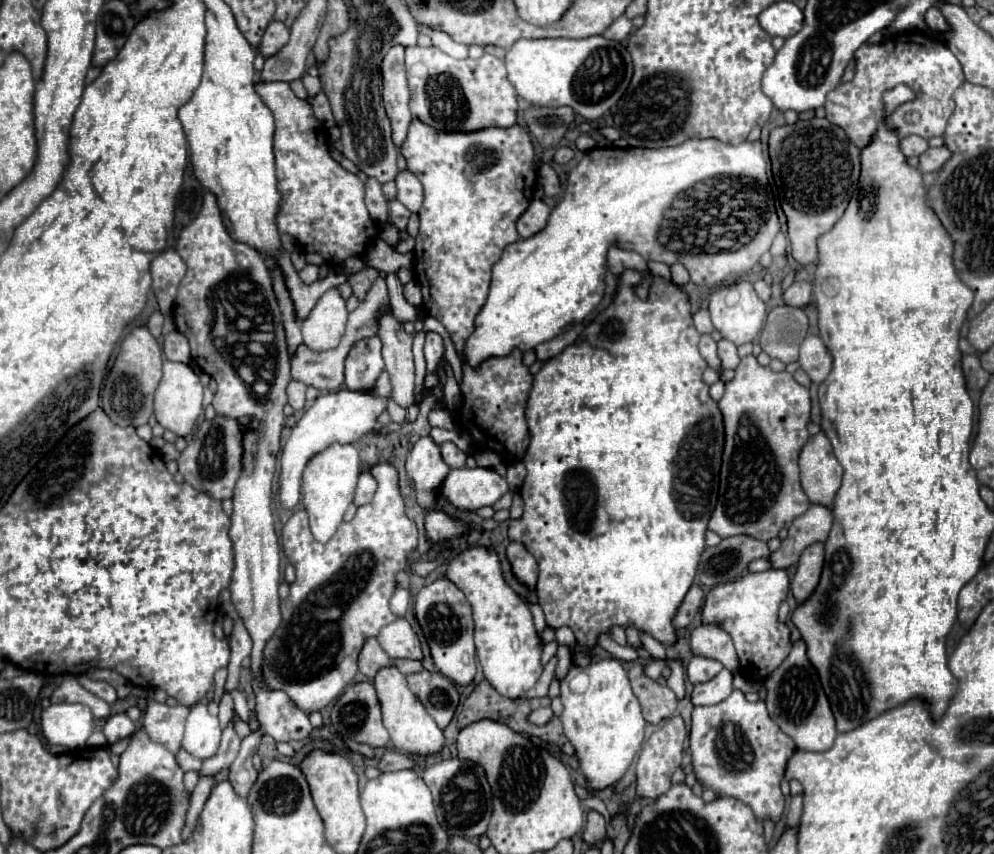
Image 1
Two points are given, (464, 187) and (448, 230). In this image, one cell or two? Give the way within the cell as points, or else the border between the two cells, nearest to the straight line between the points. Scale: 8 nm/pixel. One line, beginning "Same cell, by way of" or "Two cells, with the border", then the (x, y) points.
Same cell, by way of (454, 230)

